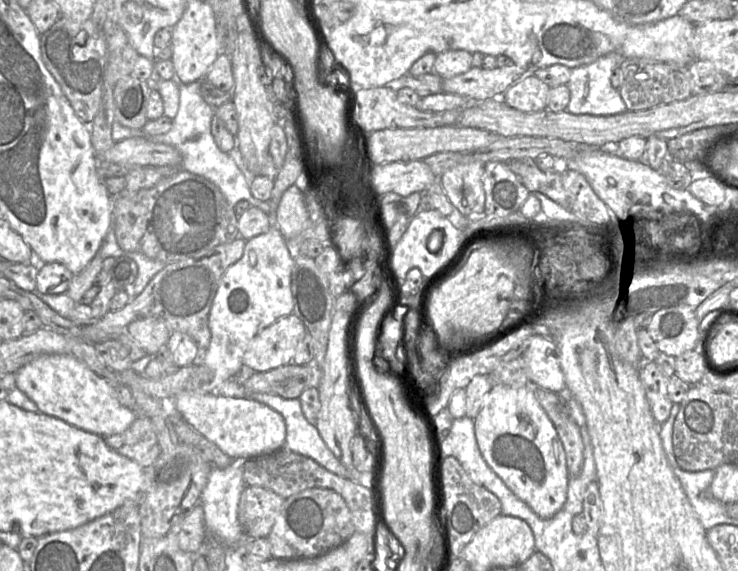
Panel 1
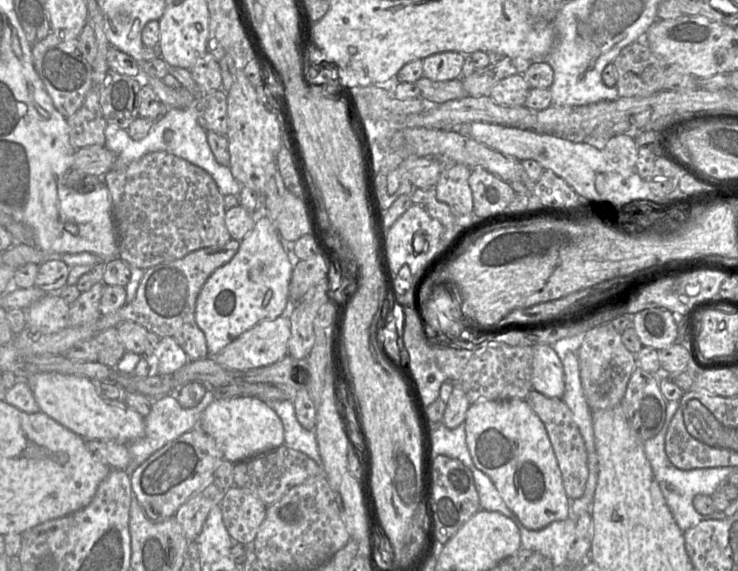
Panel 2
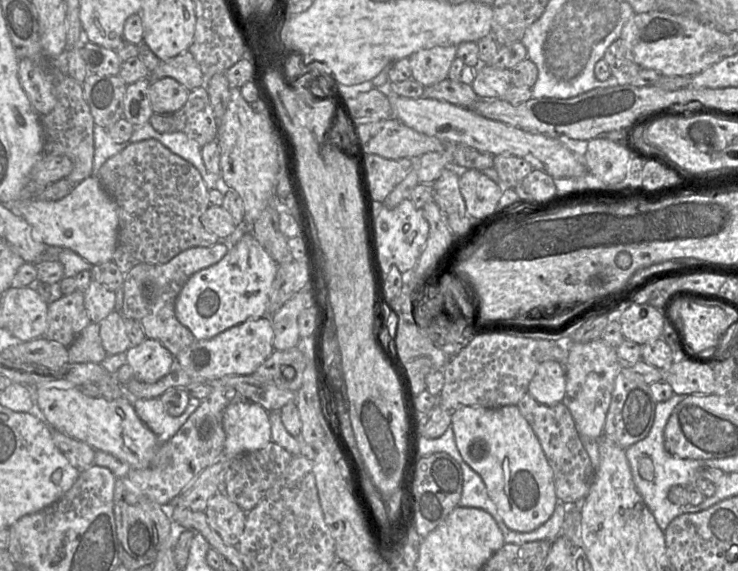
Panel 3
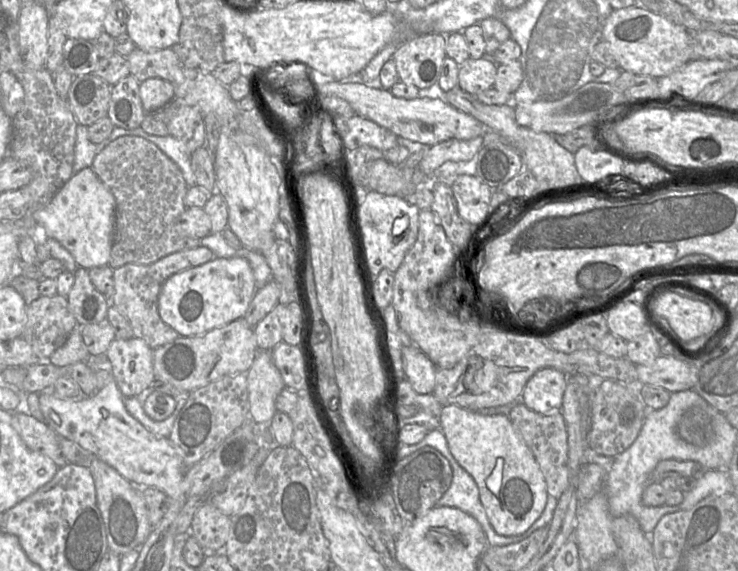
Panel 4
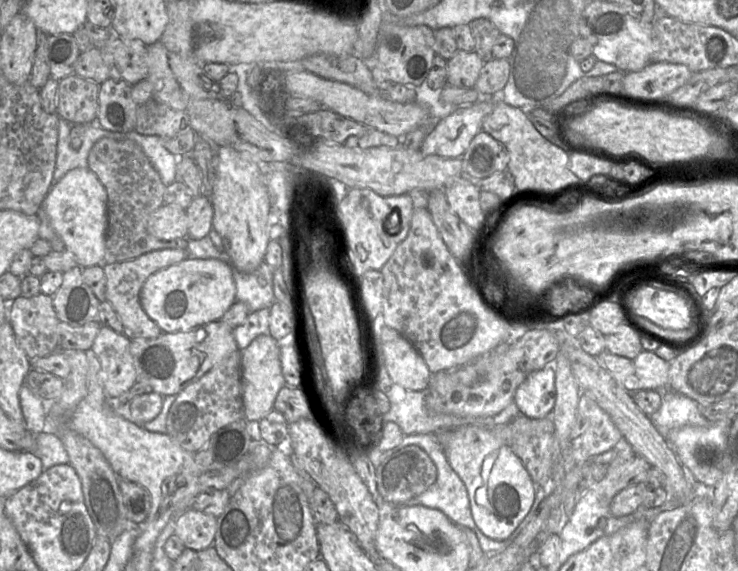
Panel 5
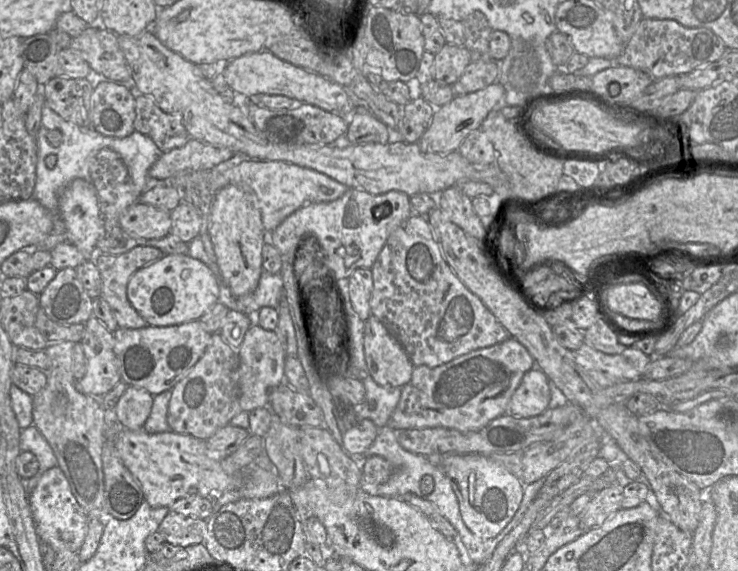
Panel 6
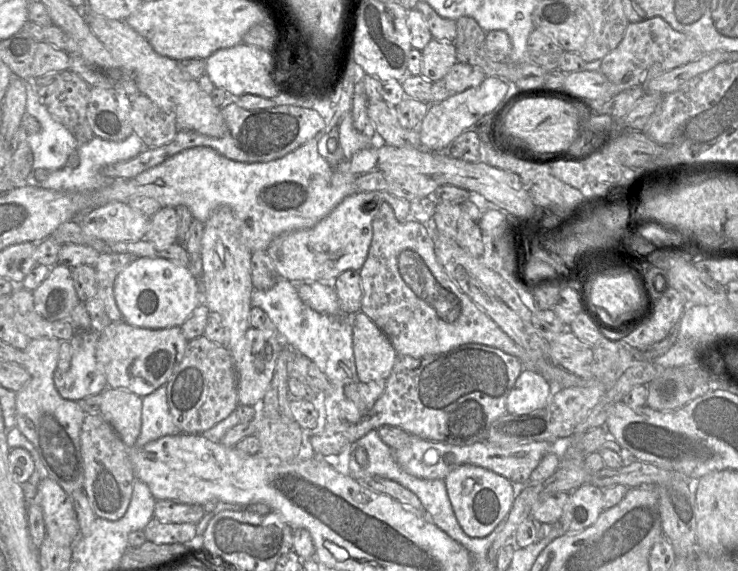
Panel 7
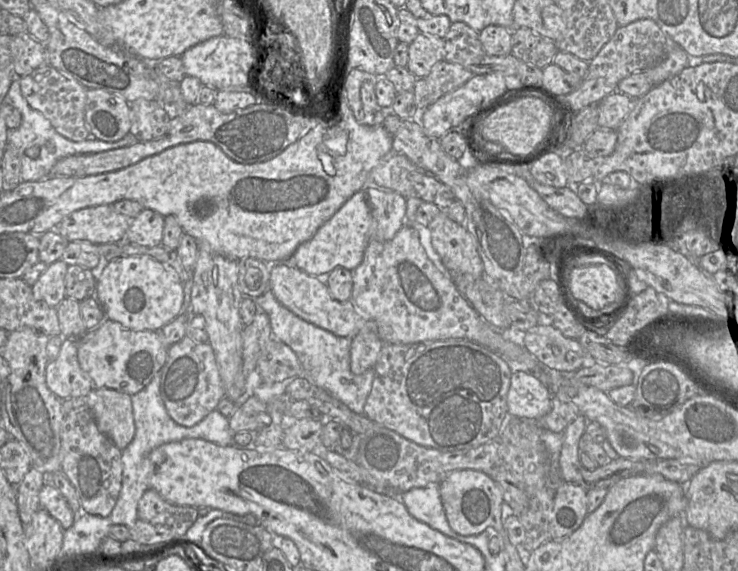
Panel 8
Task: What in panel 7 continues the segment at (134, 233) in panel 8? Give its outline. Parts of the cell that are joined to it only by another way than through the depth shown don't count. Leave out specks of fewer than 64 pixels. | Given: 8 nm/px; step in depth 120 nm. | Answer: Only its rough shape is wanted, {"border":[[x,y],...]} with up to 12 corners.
{"border":[[175,208],[150,217],[143,239],[162,250],[177,242]]}

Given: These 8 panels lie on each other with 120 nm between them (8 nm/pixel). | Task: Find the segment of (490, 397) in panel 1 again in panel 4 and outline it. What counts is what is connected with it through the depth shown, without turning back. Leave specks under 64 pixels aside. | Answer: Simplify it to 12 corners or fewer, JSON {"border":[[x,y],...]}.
{"border":[[442,407],[453,457],[495,532],[526,532],[548,493],[508,415]]}

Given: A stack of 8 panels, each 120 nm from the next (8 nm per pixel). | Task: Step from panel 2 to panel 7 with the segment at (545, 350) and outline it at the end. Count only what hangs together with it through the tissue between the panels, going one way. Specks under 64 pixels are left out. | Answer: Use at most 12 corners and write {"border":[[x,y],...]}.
{"border":[[524,368],[507,397],[506,412],[544,408],[551,384]]}

